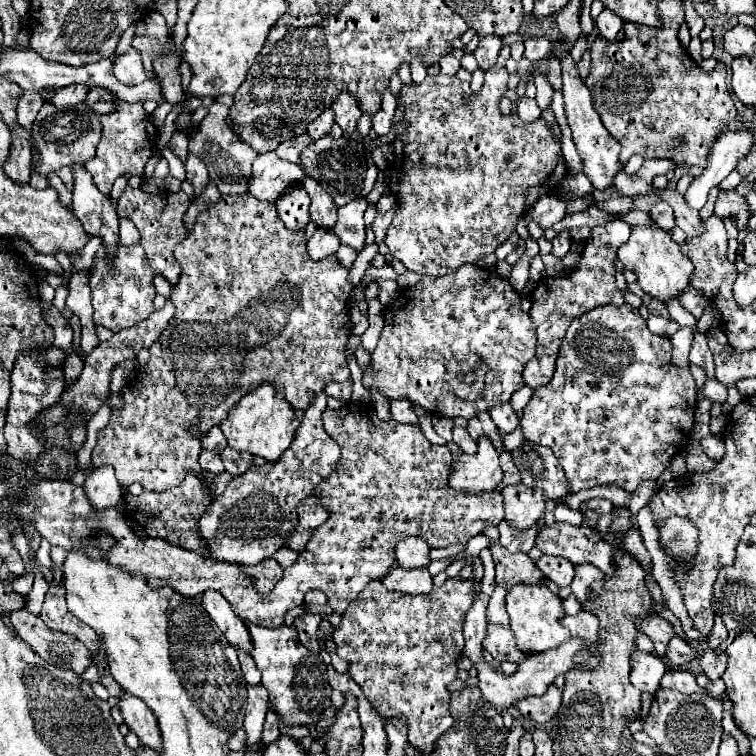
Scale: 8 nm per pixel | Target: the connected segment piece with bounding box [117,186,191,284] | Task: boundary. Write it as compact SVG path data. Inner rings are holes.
M127 186L117 202L117 212L121 214L121 218L129 218L137 226L141 234L141 246L145 248L151 268L157 274L165 276L171 284L175 284L177 278L181 276L181 266L177 266L177 260L173 258L173 250L185 236L189 236L189 228L185 228L183 224L183 216L189 204L191 204L191 198L183 190L179 192L161 190L159 194L149 194L133 186Z

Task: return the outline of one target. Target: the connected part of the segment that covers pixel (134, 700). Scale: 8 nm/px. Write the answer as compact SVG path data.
M123 694L119 708L121 708L123 718L125 718L127 726L131 728L131 732L135 732L145 746L149 746L161 754L163 742L161 742L161 732L159 732L153 710L149 710L149 706L145 706L145 702L141 702L137 696L131 696L131 694Z

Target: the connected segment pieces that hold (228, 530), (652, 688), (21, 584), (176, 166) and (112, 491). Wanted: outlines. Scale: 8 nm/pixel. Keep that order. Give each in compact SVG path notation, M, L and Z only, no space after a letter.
M319 392L315 402L305 410L305 418L295 432L291 448L275 464L269 464L267 468L253 466L245 474L235 476L225 492L211 502L209 510L199 520L199 532L209 542L215 560L255 566L285 546L285 538L297 528L299 502L311 496L315 486L329 478L339 466L341 448L325 434L321 424L325 408L327 396L325 392Z
M637 650L633 654L633 672L631 672L631 684L639 688L641 692L655 694L661 688L661 678L667 672L663 660L655 654L647 654Z
M23 574L23 576L19 576L19 578L13 582L13 590L19 592L19 594L23 594L23 596L29 594L31 588L33 588L33 574Z
M163 148L163 158L169 162L169 172L171 172L171 176L173 178L177 178L177 180L185 180L185 166L183 166L183 162L169 150L169 148Z
M111 466L91 468L91 472L85 478L83 488L89 496L89 502L97 510L117 506L117 502L121 500L121 486L119 486L119 482L115 478L115 470Z

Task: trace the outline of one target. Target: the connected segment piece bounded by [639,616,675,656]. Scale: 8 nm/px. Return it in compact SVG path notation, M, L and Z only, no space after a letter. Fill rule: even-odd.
M649 616L649 618L645 618L645 620L639 622L639 630L645 632L655 642L655 648L659 648L659 654L665 656L665 646L669 644L669 636L673 638L673 634L675 634L673 626L665 618Z

